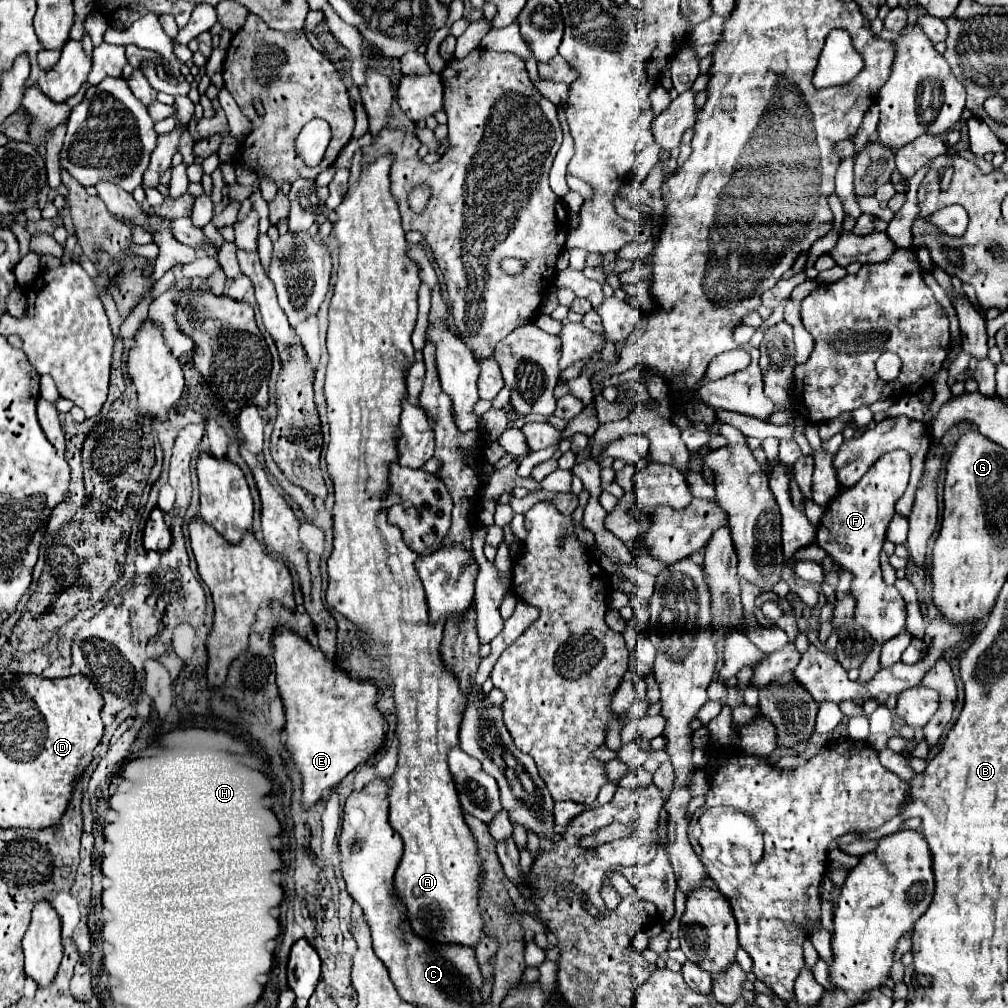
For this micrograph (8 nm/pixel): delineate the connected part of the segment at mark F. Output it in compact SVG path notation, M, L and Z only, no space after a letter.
M895 449L879 457L873 467L853 487L843 489L821 517L817 545L837 563L839 569L853 575L851 595L855 599L853 621L869 631L877 645L895 639L905 631L905 601L895 587L887 587L881 579L879 553L883 549L887 525L895 515L895 503L905 493L909 481L909 453Z

